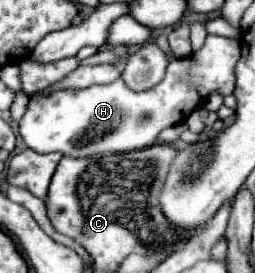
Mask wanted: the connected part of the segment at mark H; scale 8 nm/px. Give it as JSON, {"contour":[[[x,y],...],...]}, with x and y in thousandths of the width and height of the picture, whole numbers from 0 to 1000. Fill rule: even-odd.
{"contour":[[[812,128],[796,172],[741,209],[678,216],[655,238],[647,289],[600,326],[529,341],[475,289],[427,311],[349,326],[255,326],[192,348],[129,348],[75,443],[75,487],[98,531],[145,560],[239,560],[325,582],[404,560],[498,560],[592,538],[616,495],[741,436],[835,341],[882,355],[922,326],[922,231],[937,216],[937,150]]]}

